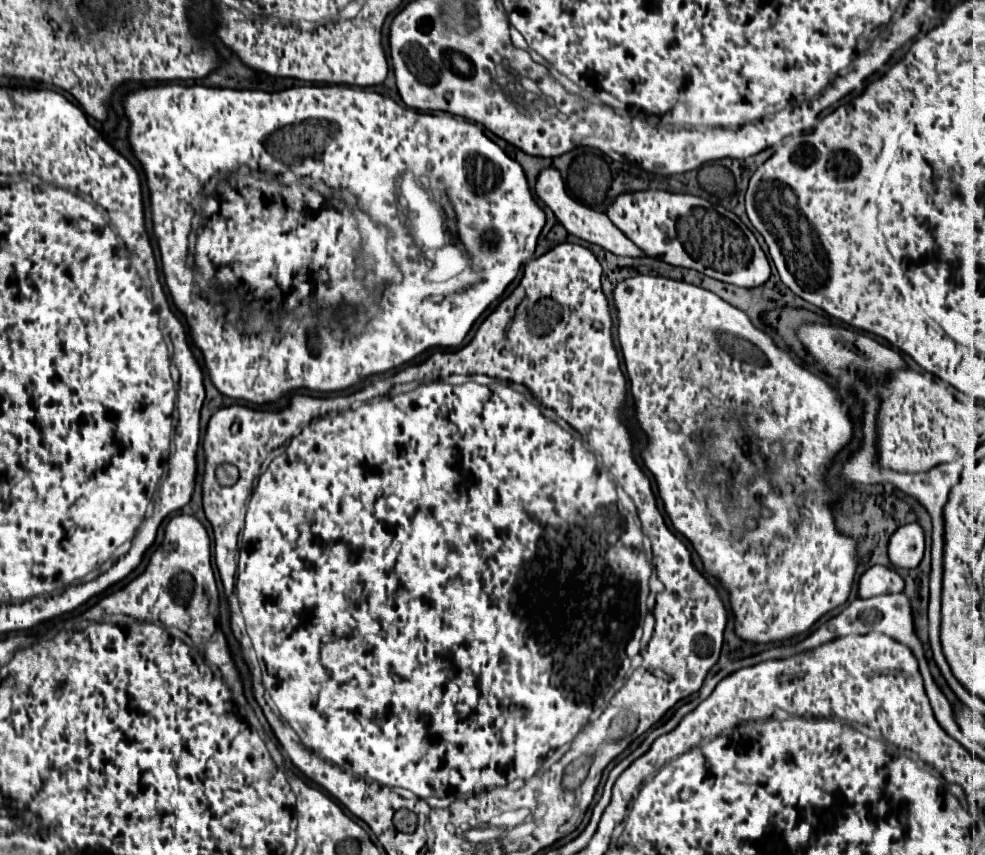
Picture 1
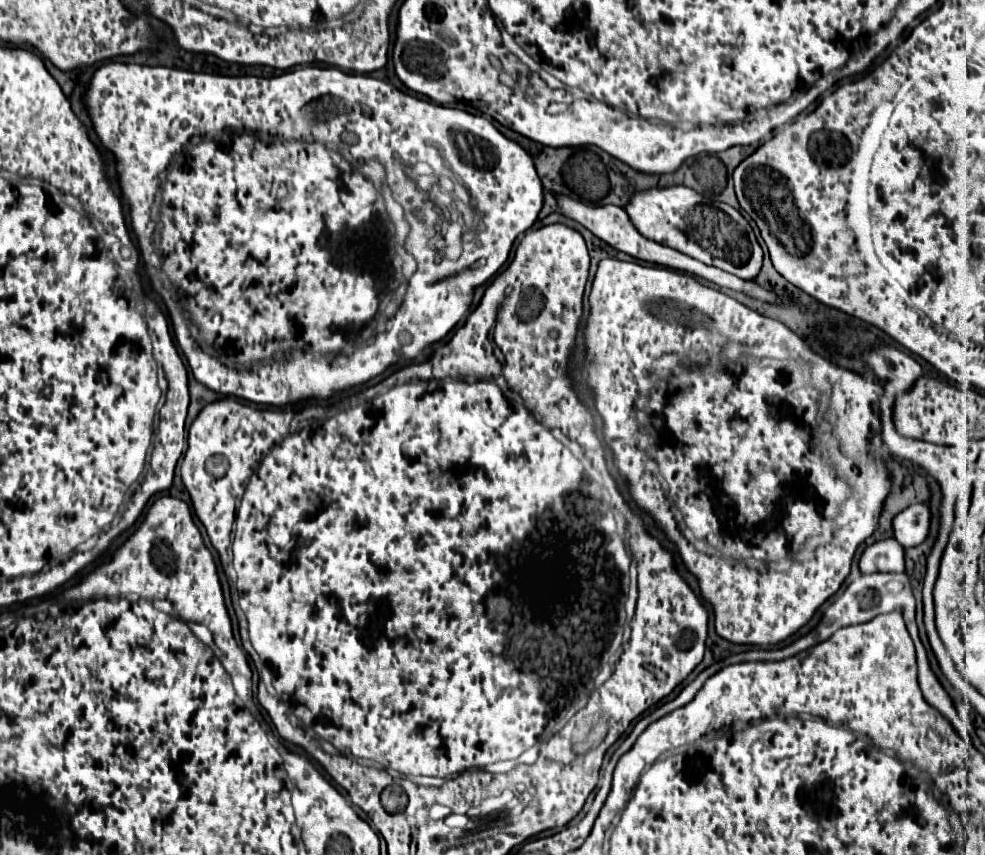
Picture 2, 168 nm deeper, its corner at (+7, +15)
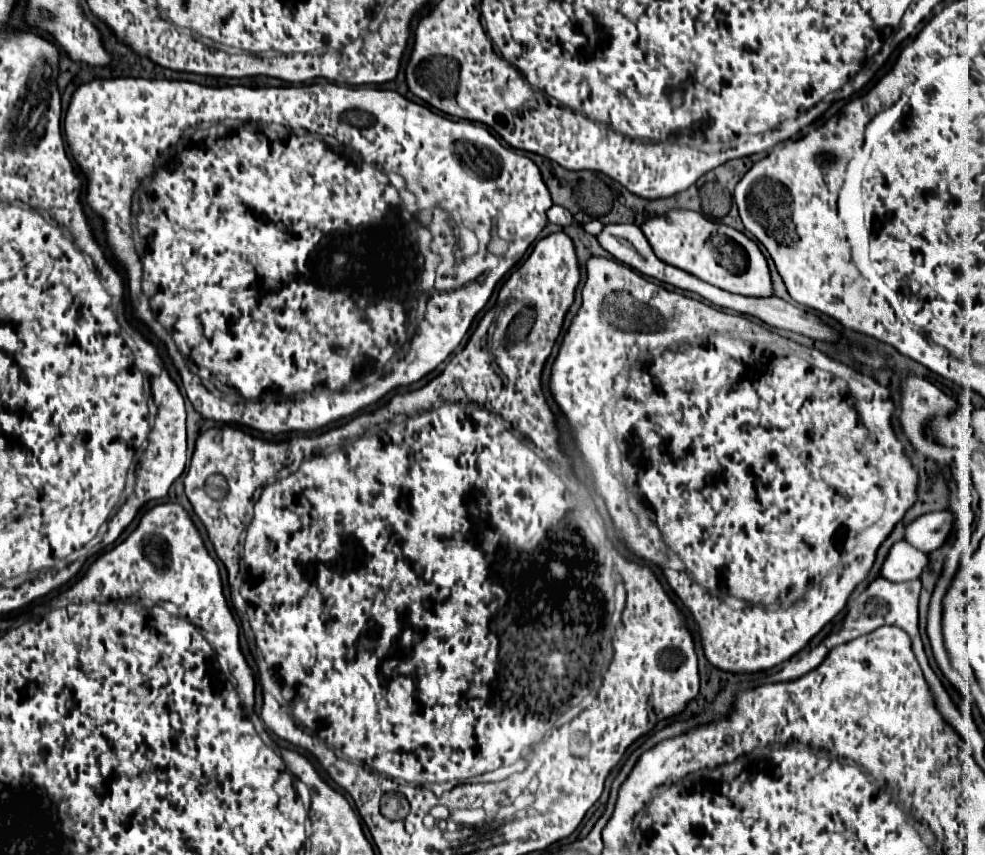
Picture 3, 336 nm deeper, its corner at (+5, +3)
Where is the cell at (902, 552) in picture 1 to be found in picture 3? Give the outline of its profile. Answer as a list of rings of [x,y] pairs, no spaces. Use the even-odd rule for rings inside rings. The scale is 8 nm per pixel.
[[[951,511],[925,513],[907,527],[905,539],[917,549],[931,553],[945,543],[947,535],[953,529],[953,523],[955,523],[955,515]]]

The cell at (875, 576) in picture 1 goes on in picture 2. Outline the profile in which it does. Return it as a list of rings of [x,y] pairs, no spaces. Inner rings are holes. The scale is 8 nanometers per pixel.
[[[883,539],[869,545],[859,561],[861,573],[903,573],[903,547],[895,539]]]

